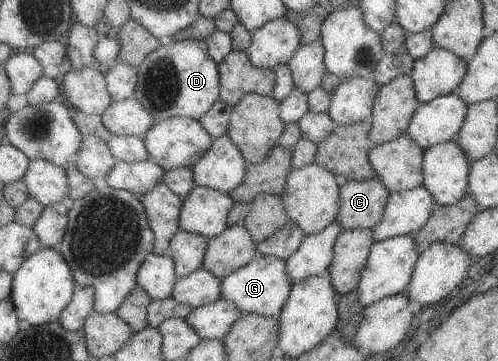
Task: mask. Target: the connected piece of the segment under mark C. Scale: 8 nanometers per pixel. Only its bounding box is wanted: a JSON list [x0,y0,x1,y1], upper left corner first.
[335,178,390,229]

